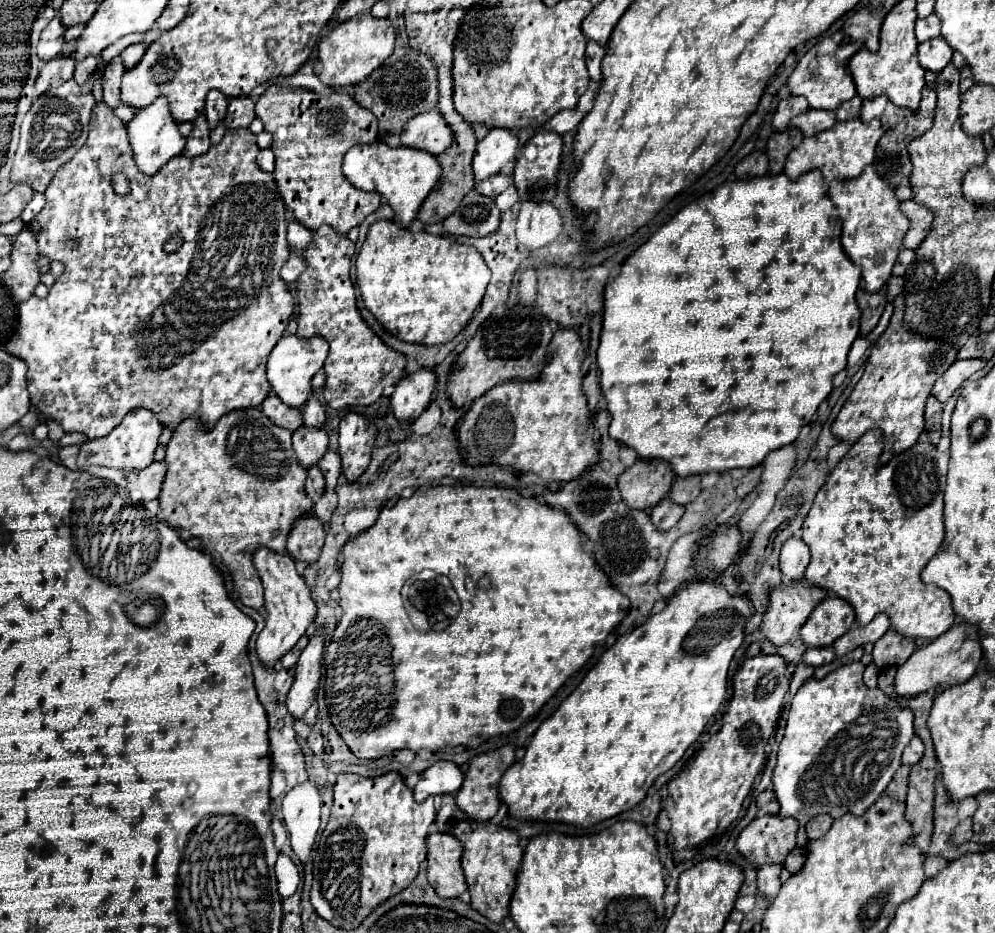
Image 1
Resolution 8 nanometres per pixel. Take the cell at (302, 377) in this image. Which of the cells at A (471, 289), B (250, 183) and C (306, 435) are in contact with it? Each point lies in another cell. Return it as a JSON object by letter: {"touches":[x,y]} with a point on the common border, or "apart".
{"A":"apart","B":{"touches":[266,362]},"C":"apart"}

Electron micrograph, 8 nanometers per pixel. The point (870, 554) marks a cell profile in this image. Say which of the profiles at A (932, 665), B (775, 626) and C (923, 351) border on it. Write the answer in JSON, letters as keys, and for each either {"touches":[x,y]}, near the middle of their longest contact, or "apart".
{"A":{"touches":[942,634]},"B":{"touches":[816,586]},"C":{"touches":[896,454]}}

